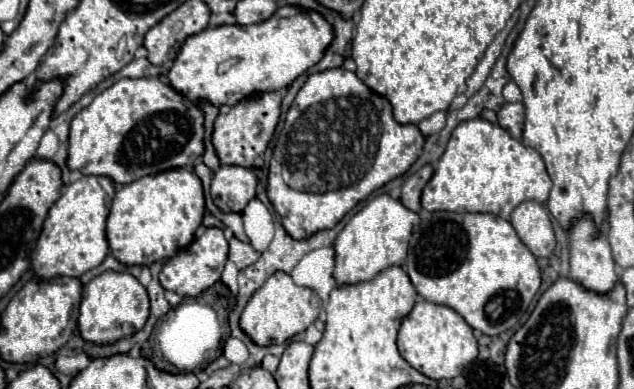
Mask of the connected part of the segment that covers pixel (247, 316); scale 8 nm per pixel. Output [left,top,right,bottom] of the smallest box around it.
[240,273,320,347]

